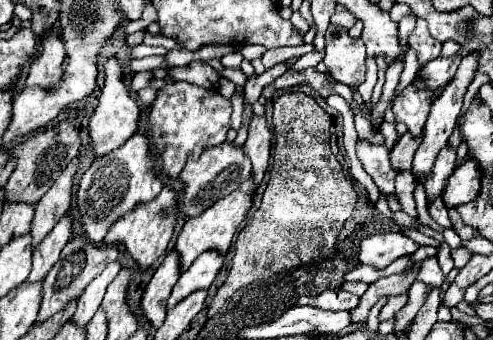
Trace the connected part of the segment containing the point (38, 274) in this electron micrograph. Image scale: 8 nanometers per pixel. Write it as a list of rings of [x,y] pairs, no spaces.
[[[67,212],[55,224],[55,228],[43,238],[43,242],[39,242],[39,246],[33,250],[33,270],[27,280],[43,280],[47,276],[51,266],[59,260],[63,246],[71,240],[73,234],[71,228],[73,228],[73,216],[71,212]]]

